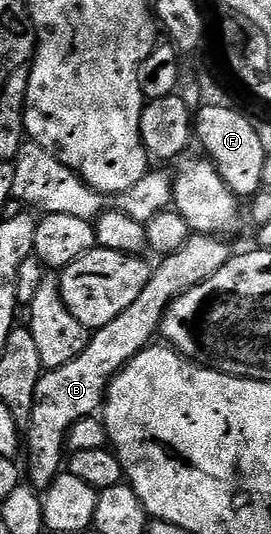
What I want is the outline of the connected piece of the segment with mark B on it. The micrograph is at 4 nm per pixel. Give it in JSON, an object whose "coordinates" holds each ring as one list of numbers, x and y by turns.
{"coordinates":[[190,235,189,241,182,248,175,250,175,254,164,257,160,261,161,265,158,268,156,265,150,271,147,286,143,286,139,298,135,298,135,302,131,302,131,306,127,306,127,310,123,310,123,314,119,314,119,318,111,318,111,322,107,322,107,326,96,329,90,335,89,345,83,350,83,354,79,354,79,358,71,358,71,362,67,362,67,366,42,371,39,386,35,386,35,406,31,410,31,418,27,425,27,448,29,444,27,480,32,487,38,490,47,489,51,486,51,482,55,482,55,478,61,475,63,465,67,460,67,441,71,426,75,426,75,422,88,416,97,416,102,411,105,394,109,391,109,383,125,369,126,364,130,364,143,349,154,343,153,335,156,337,160,333,161,320,171,306,171,302,175,302,175,298,179,298,187,290,191,290,191,286,199,286,199,282,211,278,211,274,215,274,215,270,223,270,223,266,231,255,231,249,221,240,224,239,220,235]]}

